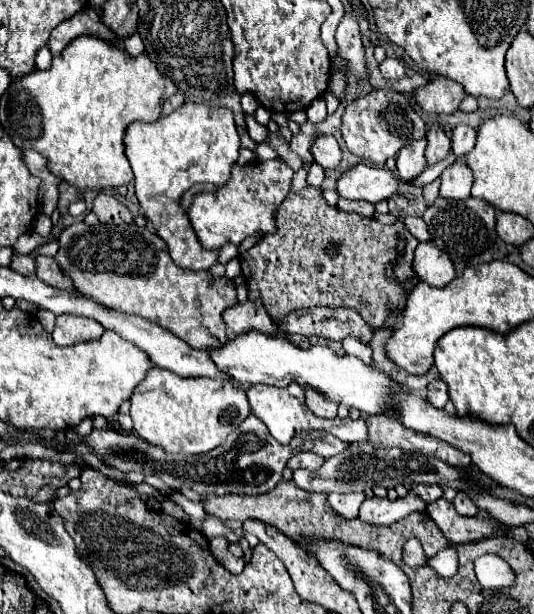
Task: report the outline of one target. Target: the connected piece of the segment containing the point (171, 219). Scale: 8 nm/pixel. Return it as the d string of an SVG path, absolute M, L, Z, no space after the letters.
M184 102L182 108L174 110L168 116L160 116L156 122L142 122L142 120L132 122L124 140L126 140L126 156L134 170L136 196L140 208L144 210L144 216L156 226L158 236L168 244L172 260L176 260L176 264L180 264L182 268L210 270L218 262L218 250L206 250L198 244L190 220L178 202L180 196L198 182L212 182L214 186L224 186L226 180L230 178L230 168L238 160L238 150L240 150L240 136L232 112L222 106L218 108L200 102Z

